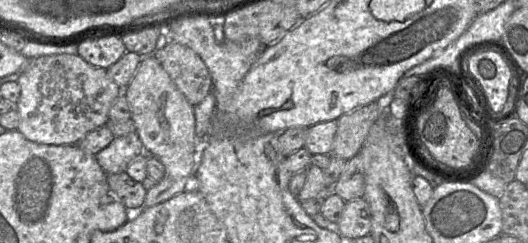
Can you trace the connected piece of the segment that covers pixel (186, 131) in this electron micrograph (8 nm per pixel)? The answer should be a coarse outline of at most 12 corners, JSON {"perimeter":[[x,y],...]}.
{"perimeter":[[153,55],[123,94],[145,154],[165,167],[148,208],[195,174],[194,106]]}

